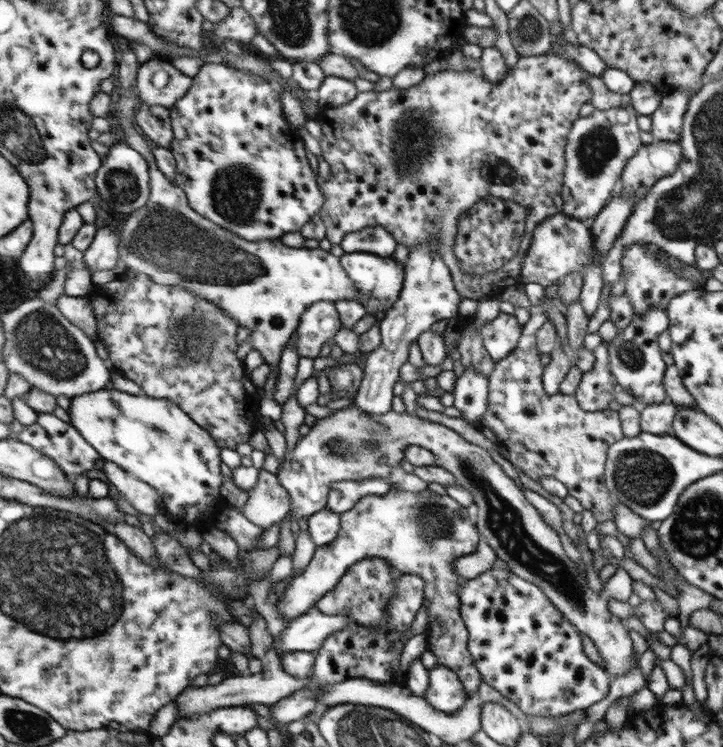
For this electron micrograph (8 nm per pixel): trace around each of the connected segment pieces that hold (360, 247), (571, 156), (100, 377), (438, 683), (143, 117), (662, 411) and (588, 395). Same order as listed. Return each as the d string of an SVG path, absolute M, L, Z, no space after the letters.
M378 226L351 233L340 244L345 253L369 252L383 258L393 257L397 246L391 234Z
M618 105L610 109L596 109L589 116L572 123L566 135L564 167L564 213L566 216L587 222L596 217L602 207L621 186L622 169L643 145L636 109L630 105Z
M34 296L18 309L8 311L2 315L4 326L7 328L8 342L6 350L6 361L11 373L20 374L32 382L32 388L42 389L56 396L66 395L71 400L91 392L104 390L112 382L113 374L110 373L111 366L104 360L98 350L96 341L80 326L76 326L66 317L55 302L46 303L44 300Z
M438 664L428 672L428 690L424 698L435 710L446 714L462 711L469 696L458 673L447 665Z
M142 102L137 113L137 122L153 144L172 148L176 135L171 107Z
M664 402L660 404L651 404L640 407L641 416L640 424L644 432L655 433L656 435L672 435L672 422L674 416L680 407L672 402Z
M602 341L593 351L596 361L589 372L584 372L575 397L580 408L588 412L608 409L614 400L614 376L610 374L607 342Z

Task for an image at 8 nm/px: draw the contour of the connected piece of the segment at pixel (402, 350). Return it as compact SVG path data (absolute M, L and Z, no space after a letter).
M425 243L409 251L409 258L405 263L405 286L399 301L387 310L379 321L382 343L369 352L363 382L360 382L360 387L353 398L355 406L370 416L380 416L391 410L392 398L395 396L392 390L394 384L400 380L400 368L409 360L412 341L417 341L434 322L458 316L462 299L456 291L447 265L442 263L439 252L434 251L431 246L433 245Z

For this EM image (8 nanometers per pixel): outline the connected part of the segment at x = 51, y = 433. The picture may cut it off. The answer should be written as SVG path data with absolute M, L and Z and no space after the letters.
M53 412L40 413L34 424L26 426L25 429L20 432L18 439L41 450L48 456L54 457L69 476L76 477L78 475L84 475L84 472L88 472L89 470L104 471L104 463L106 460L104 456L98 452L98 449L94 448L94 446L84 438L84 435L76 426L71 422L64 422L62 418L58 418Z

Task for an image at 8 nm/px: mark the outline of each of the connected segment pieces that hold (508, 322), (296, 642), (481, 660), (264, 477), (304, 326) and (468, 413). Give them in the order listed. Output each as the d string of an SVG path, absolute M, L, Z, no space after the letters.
M499 313L497 318L486 321L478 329L488 354L499 361L506 359L519 346L523 328L514 315Z
M315 606L299 618L290 620L288 628L282 632L282 638L273 638L274 651L317 651L330 635L350 625L352 618L348 614L326 614Z
M494 566L476 578L466 580L459 596L462 617L470 633L471 655L479 673L483 681L498 690L514 710L528 716L561 717L574 710L585 711L608 695L608 676L584 654L582 638L539 585L524 582L523 577Z
M262 469L256 485L247 490L248 501L242 506L241 514L262 530L274 530L289 515L290 494L278 482L278 476Z
M320 301L309 307L300 317L299 327L294 333L300 356L313 359L320 356L324 342L333 343L341 325L334 301Z
M465 364L465 372L457 378L454 391L454 408L460 410L460 418L472 426L482 425L482 416L490 402L490 381L479 370Z

